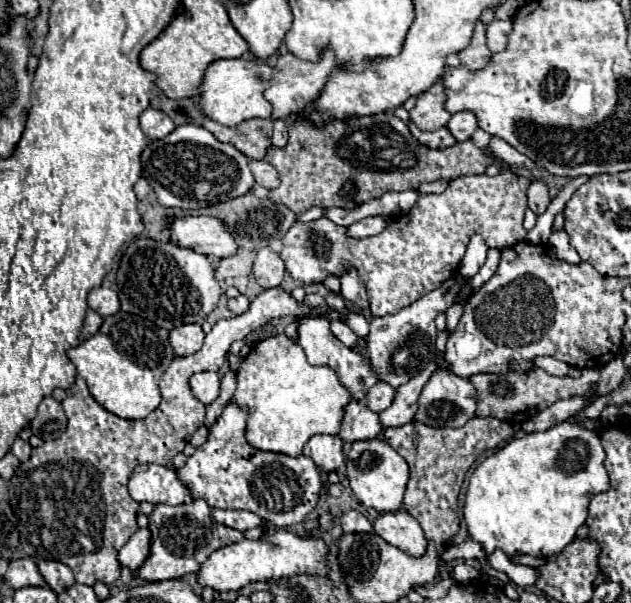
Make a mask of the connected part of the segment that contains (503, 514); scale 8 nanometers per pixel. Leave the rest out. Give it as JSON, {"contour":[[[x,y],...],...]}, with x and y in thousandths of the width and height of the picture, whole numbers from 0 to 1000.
{"contour":[[[887,700],[865,716],[843,716],[808,730],[780,756],[764,763],[745,789],[735,862],[748,896],[761,899],[770,909],[770,919],[780,919],[786,909],[796,909],[805,922],[815,915],[840,922],[875,922],[891,915],[913,892],[913,879],[929,866],[935,826],[967,809],[957,760],[960,753],[951,723],[916,700]]]}

